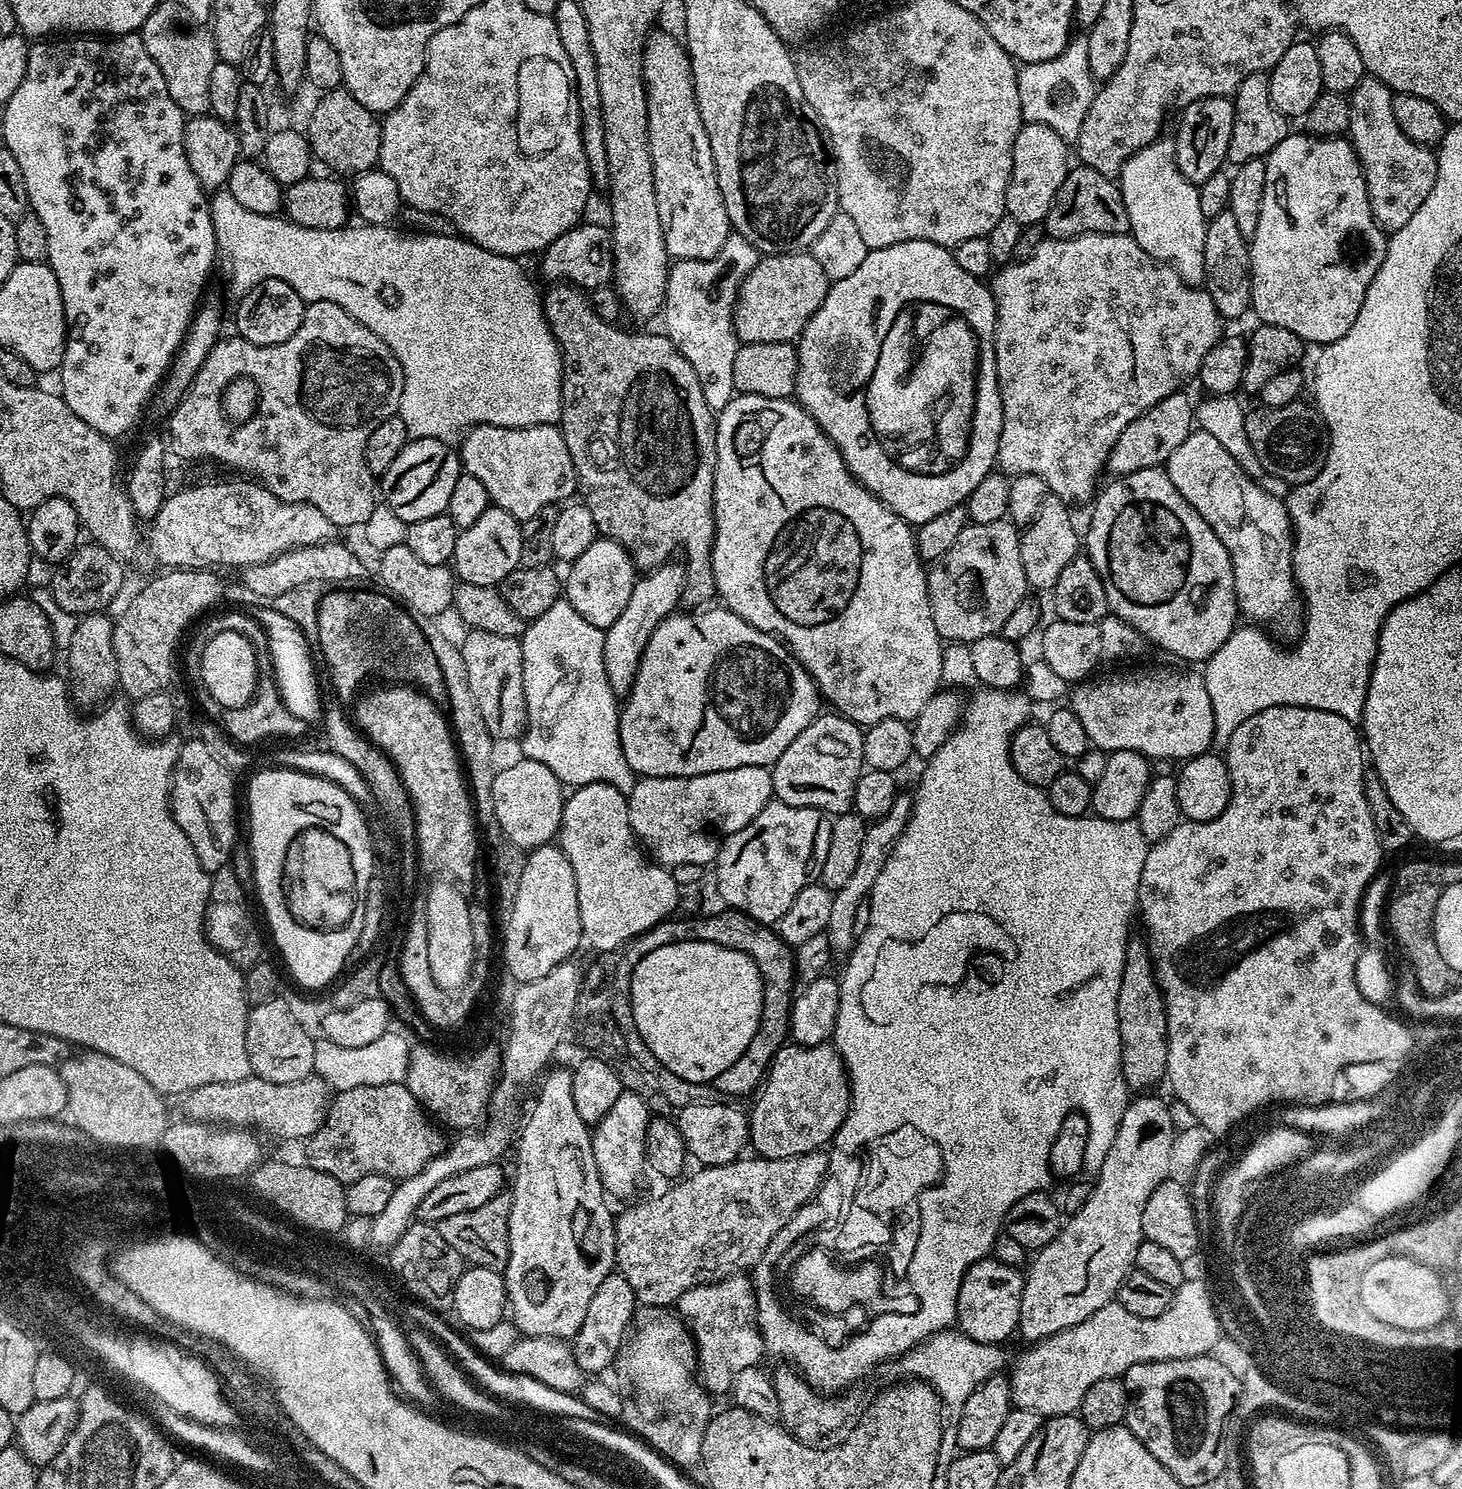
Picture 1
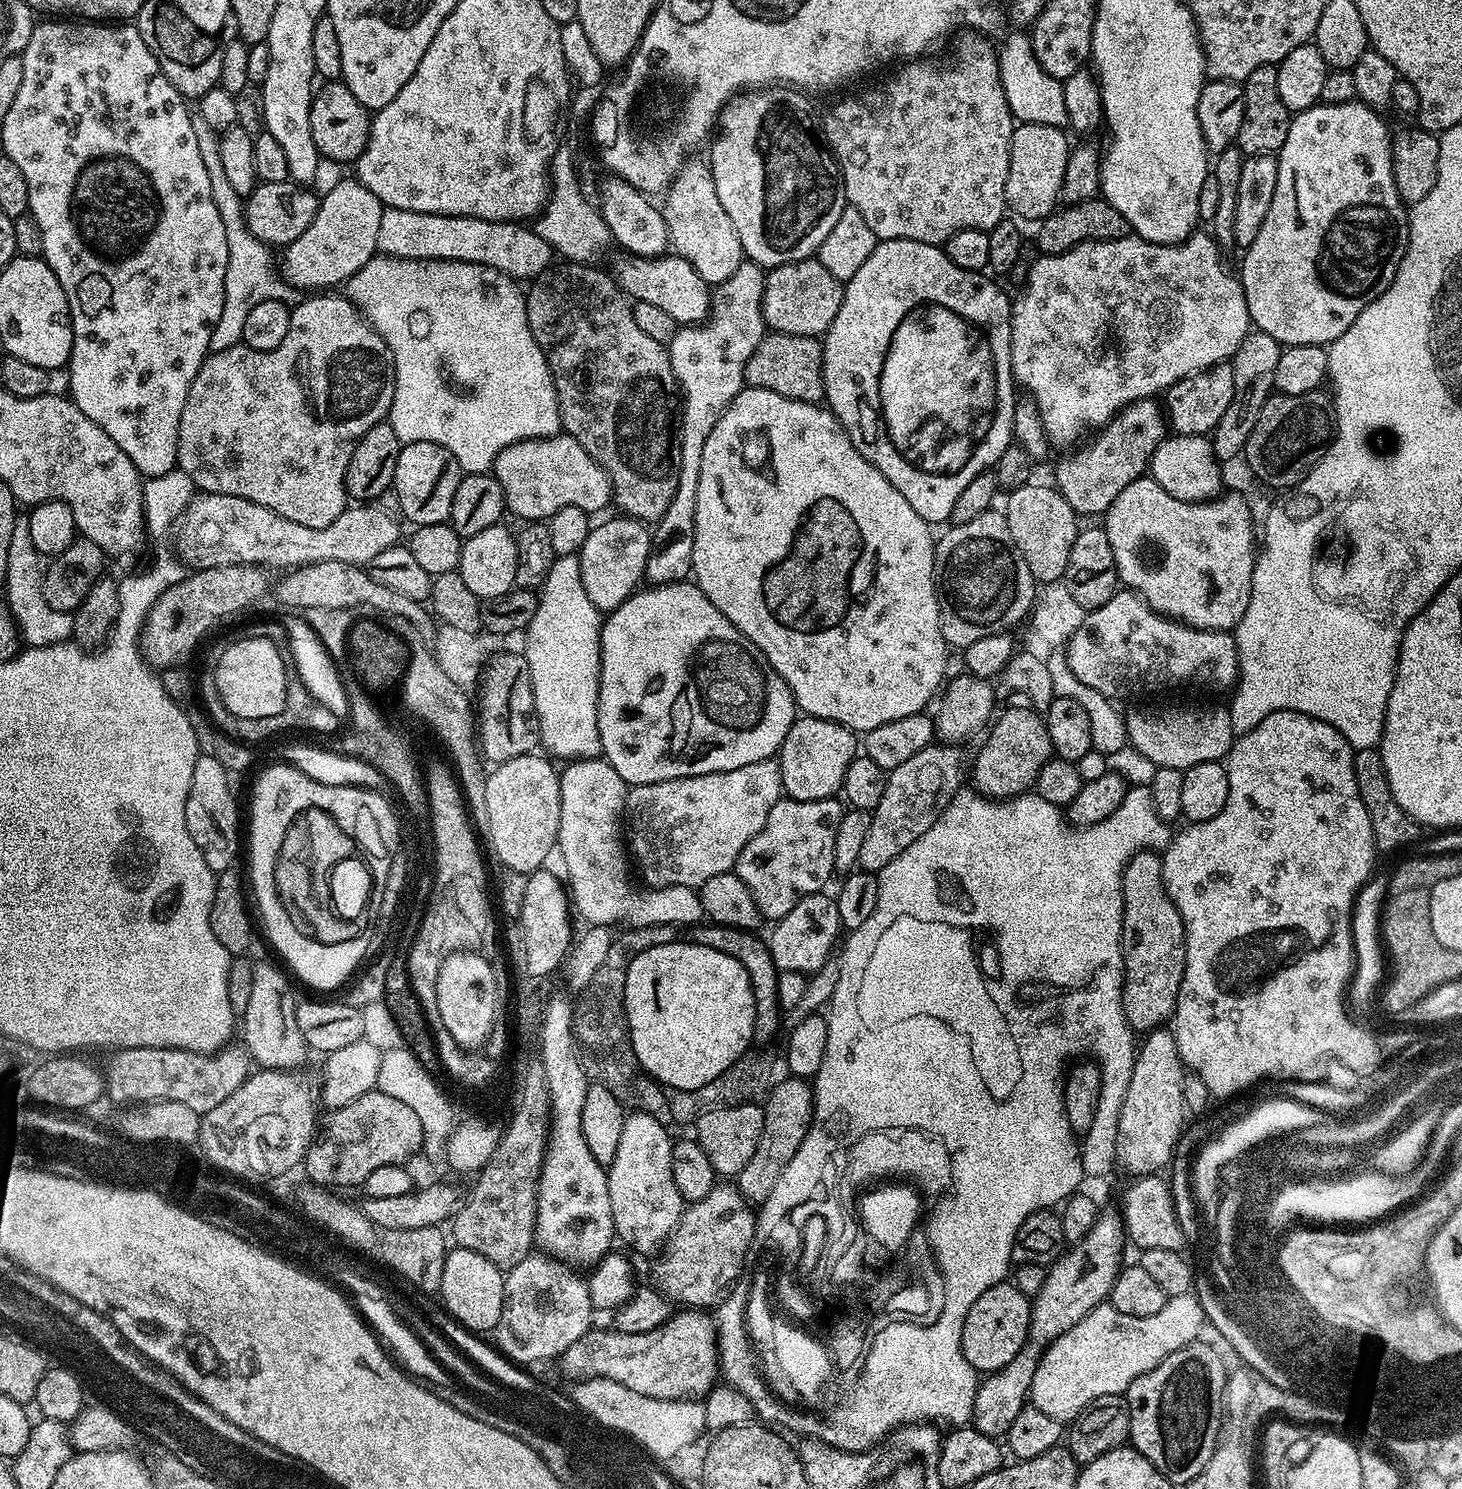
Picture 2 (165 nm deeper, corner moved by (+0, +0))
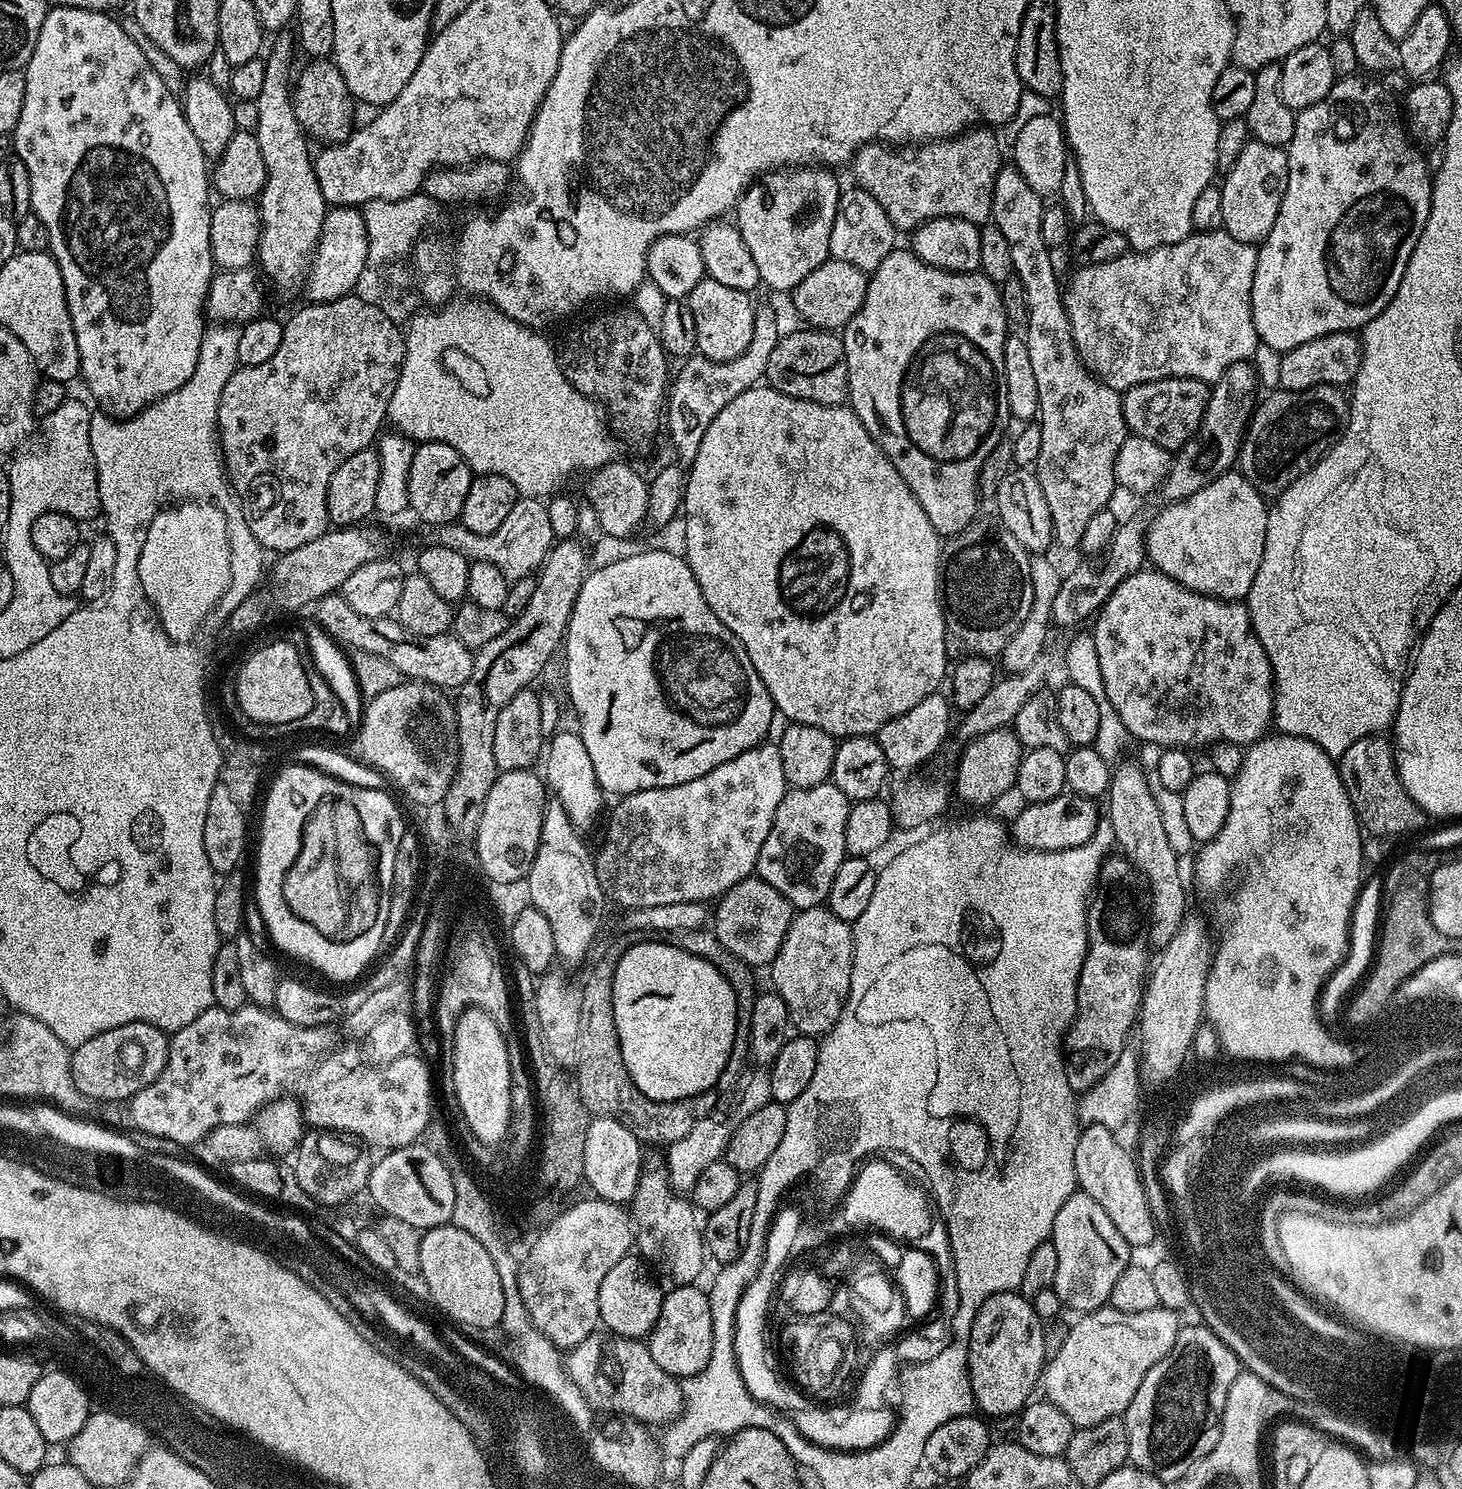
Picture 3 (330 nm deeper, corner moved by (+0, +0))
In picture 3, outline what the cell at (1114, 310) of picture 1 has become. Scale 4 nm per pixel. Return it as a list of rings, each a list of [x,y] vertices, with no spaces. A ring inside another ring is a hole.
[[[1223,230],[1193,232],[1170,246],[1158,246],[1149,252],[1129,250],[1110,262],[1077,267],[1063,294],[1080,361],[1102,383],[1117,390],[1167,376],[1215,382],[1234,362],[1251,361],[1258,349],[1252,317],[1257,251],[1257,245],[1238,242]]]

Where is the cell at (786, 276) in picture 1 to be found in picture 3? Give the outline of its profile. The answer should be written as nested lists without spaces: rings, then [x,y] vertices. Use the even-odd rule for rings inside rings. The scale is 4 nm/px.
[[[831,258],[821,262],[798,286],[792,289],[790,299],[796,312],[805,321],[807,327],[821,330],[840,330],[858,314],[866,298],[869,273],[858,270],[858,266],[850,266],[850,262],[838,262]]]

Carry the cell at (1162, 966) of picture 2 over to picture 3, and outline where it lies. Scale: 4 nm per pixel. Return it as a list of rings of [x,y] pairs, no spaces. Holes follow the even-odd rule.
[[[1117,763],[1112,768],[1112,780],[1106,793],[1106,819],[1114,830],[1115,847],[1144,877],[1150,897],[1148,943],[1153,949],[1163,950],[1174,938],[1174,934],[1178,934],[1189,911],[1188,896],[1184,893],[1184,880],[1180,877],[1182,860],[1177,856],[1174,846],[1170,846],[1170,838],[1166,838],[1162,810],[1158,810],[1158,802],[1154,802],[1154,794],[1150,794],[1149,773],[1143,772],[1136,764],[1124,763]]]

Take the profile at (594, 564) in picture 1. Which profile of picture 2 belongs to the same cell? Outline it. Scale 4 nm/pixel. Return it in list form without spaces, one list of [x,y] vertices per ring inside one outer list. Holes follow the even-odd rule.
[[[617,515],[617,520],[597,523],[580,548],[582,586],[598,612],[607,614],[632,597],[641,587],[648,555],[652,553],[652,532],[649,525],[630,516]]]

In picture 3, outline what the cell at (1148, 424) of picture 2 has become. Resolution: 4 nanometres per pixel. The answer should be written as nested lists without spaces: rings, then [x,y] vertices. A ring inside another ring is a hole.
[[[1015,166],[1001,167],[994,178],[991,223],[996,224],[998,230],[1002,230],[1006,243],[1010,245],[1014,274],[1026,290],[1028,323],[1023,329],[1022,337],[1029,348],[1035,385],[1038,386],[1038,423],[1042,430],[1042,447],[1038,449],[1034,473],[1050,508],[1053,541],[1058,546],[1080,548],[1082,534],[1086,534],[1086,525],[1090,518],[1094,518],[1098,510],[1109,507],[1113,503],[1112,495],[1118,492],[1116,459],[1122,450],[1122,442],[1126,442],[1130,433],[1126,426],[1126,418],[1122,414],[1123,395],[1092,375],[1080,361],[1080,355],[1074,346],[1072,323],[1064,311],[1062,284],[1056,281],[1056,264],[1052,261],[1054,252],[1046,246],[1046,242],[1042,242],[1042,214],[1045,207],[1045,201],[1034,190],[1030,190],[1026,178],[1022,178],[1022,174]]]

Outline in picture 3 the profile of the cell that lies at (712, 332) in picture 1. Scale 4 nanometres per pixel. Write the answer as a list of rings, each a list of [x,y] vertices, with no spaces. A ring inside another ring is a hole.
[[[757,307],[754,314],[754,338],[750,338],[750,346],[738,358],[726,362],[714,362],[705,356],[689,356],[683,361],[680,373],[671,379],[670,389],[666,394],[666,432],[668,440],[676,451],[675,459],[681,465],[690,466],[698,454],[698,446],[702,446],[702,437],[710,430],[710,422],[738,398],[746,390],[757,387],[764,380],[766,362],[770,362],[770,354],[774,346],[778,346],[782,335],[780,324],[776,321],[776,312],[772,308]]]

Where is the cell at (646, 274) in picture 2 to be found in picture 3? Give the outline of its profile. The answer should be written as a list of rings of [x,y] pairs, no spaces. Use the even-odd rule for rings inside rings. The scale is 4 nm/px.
[[[707,278],[694,286],[686,302],[694,314],[694,322],[698,329],[698,352],[708,360],[726,362],[738,358],[750,346],[750,338],[754,338],[754,314],[757,305],[752,304],[753,297],[742,290],[734,290],[734,286],[722,286],[722,282],[714,282]]]

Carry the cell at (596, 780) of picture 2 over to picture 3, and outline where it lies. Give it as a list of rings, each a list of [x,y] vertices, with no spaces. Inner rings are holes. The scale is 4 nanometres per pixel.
[[[579,731],[560,732],[553,740],[551,737],[542,756],[543,764],[543,779],[555,800],[562,802],[562,810],[566,810],[570,822],[574,822],[574,826],[581,830],[594,827],[604,808],[606,793],[594,774],[594,762],[590,762],[590,754],[586,754]]]

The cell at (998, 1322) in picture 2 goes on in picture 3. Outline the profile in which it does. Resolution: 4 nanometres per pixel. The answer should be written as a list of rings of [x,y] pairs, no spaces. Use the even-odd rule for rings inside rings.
[[[1019,1291],[999,1292],[990,1298],[986,1298],[986,1302],[982,1302],[982,1306],[978,1310],[970,1330],[968,1377],[970,1378],[972,1397],[976,1400],[976,1408],[985,1417],[1015,1417],[1020,1409],[1029,1403],[1030,1397],[1033,1395],[1031,1392],[1035,1388],[1037,1391],[1046,1363],[1046,1352],[1044,1356],[1044,1328],[1046,1328],[1045,1321],[1040,1320],[1038,1314],[1034,1314],[1031,1299],[1021,1296]]]

